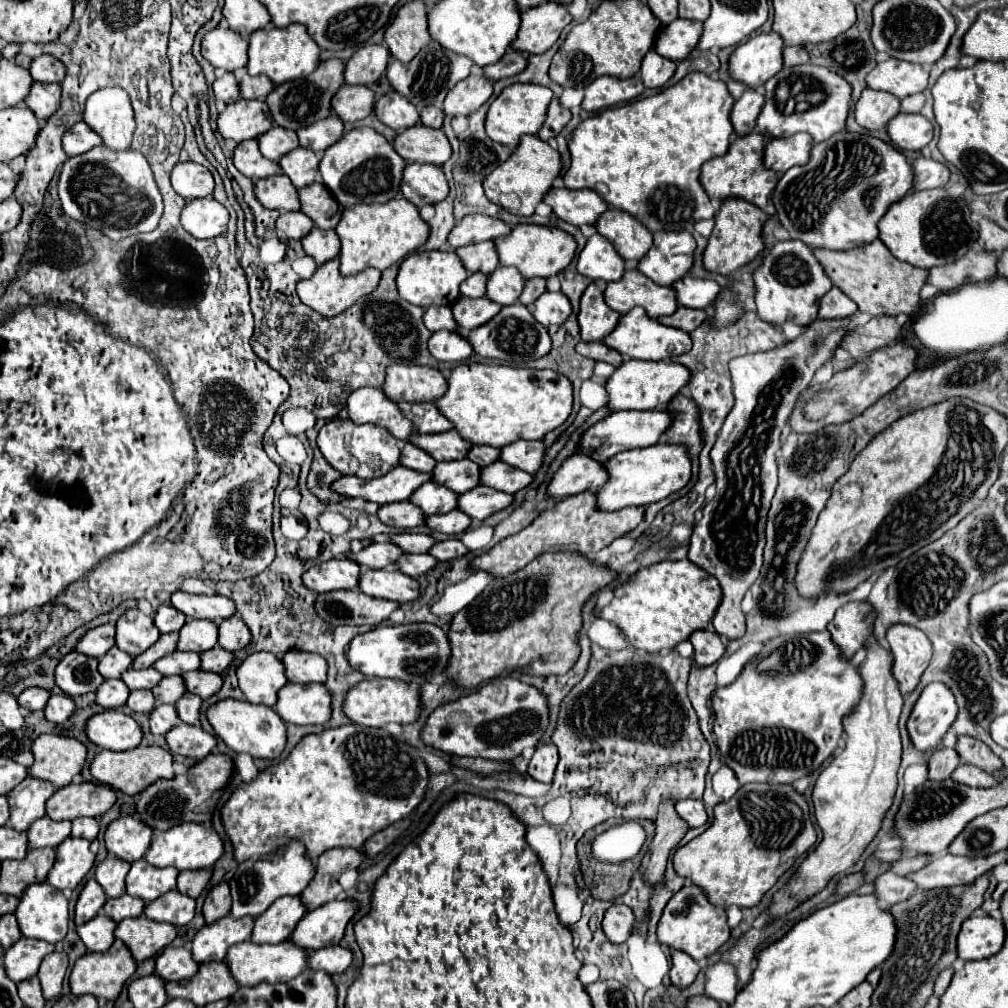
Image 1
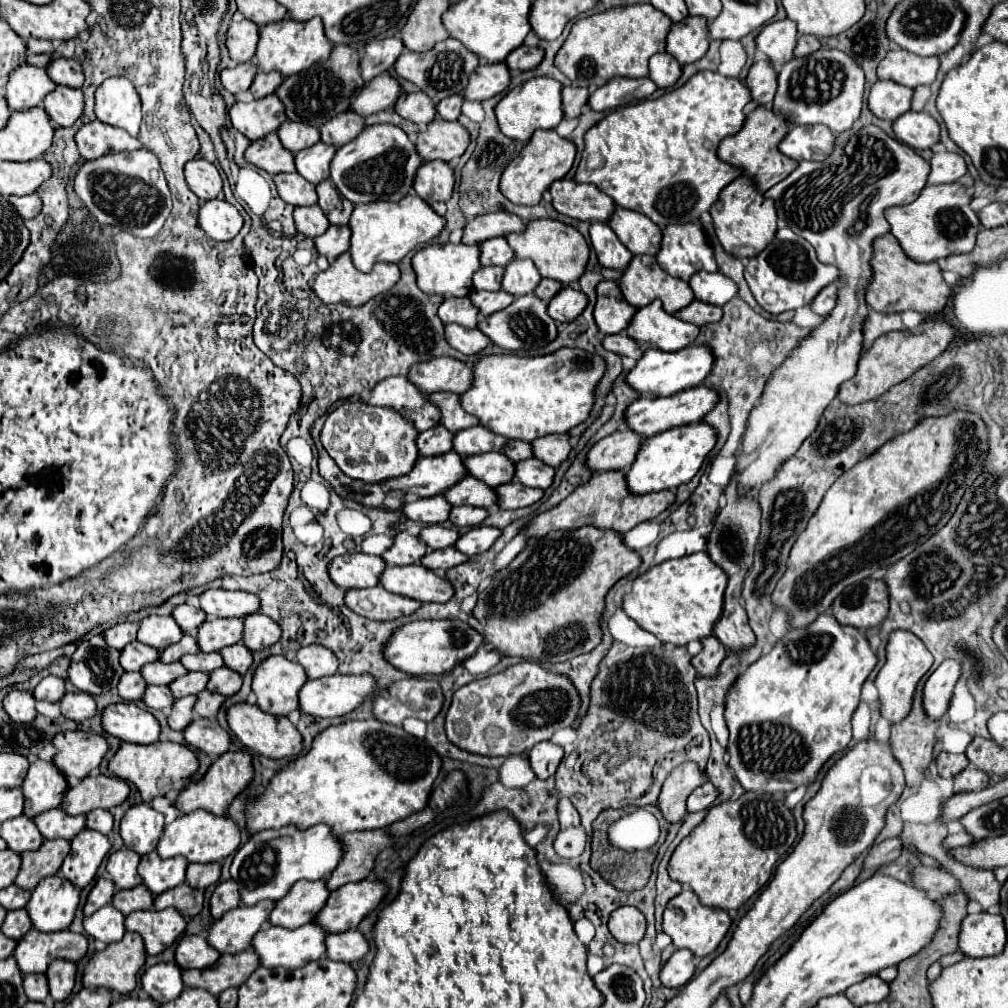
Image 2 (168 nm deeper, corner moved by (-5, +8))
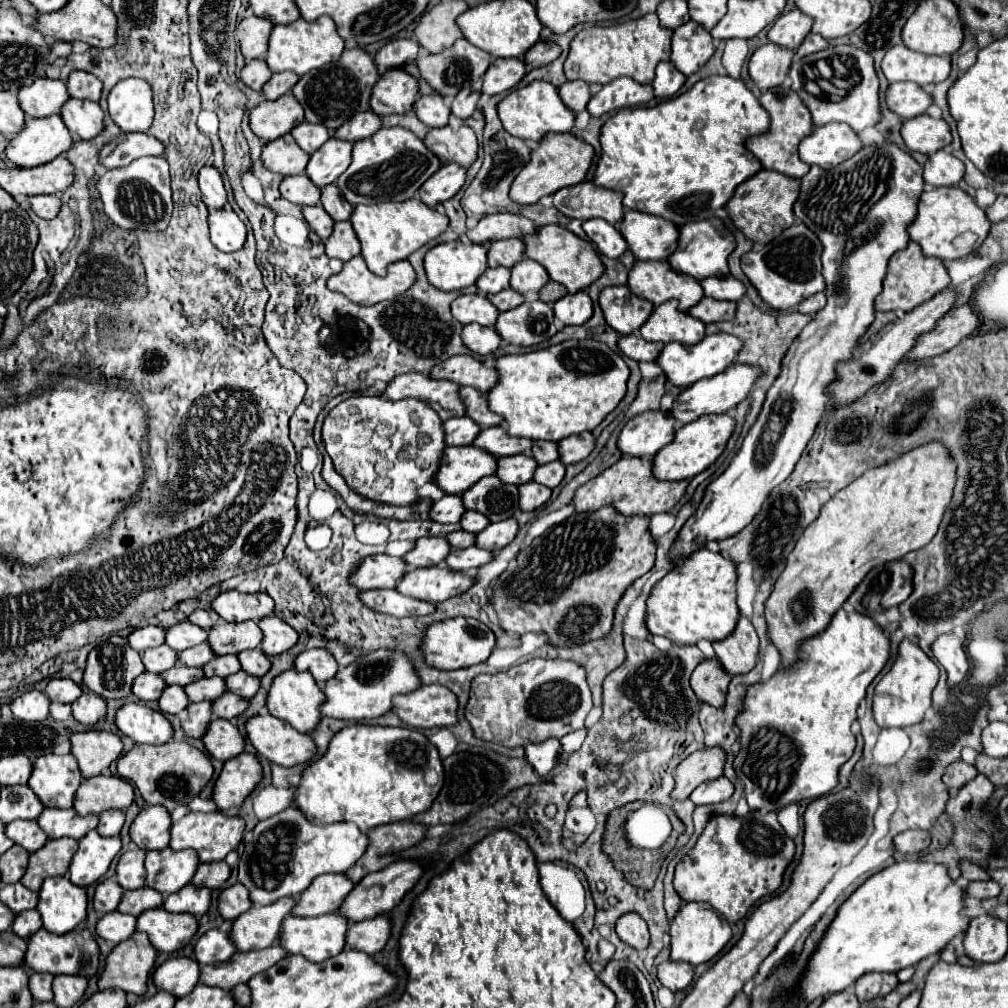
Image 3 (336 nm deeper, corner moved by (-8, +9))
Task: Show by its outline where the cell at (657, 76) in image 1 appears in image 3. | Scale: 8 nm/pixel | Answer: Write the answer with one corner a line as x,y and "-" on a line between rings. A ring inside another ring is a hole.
660,63
656,67
656,77
652,81
656,97
670,99
678,93
678,89
684,85
686,77
672,65
672,63

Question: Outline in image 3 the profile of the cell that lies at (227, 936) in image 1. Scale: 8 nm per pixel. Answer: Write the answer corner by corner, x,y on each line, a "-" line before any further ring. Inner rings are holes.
294,897
278,899
274,905
268,907
250,907
250,911
242,913
230,931
232,941
236,943
238,951
254,951
266,949
274,945
280,937
282,921
292,913
296,905

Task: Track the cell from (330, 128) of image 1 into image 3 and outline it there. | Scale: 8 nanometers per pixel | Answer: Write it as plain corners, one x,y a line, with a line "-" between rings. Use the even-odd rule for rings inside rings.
364,111
354,115
350,121
346,121
338,131
336,131
336,139
344,139
344,141
362,141
364,137
372,137
374,131
378,131
382,127
382,119
372,113
372,111

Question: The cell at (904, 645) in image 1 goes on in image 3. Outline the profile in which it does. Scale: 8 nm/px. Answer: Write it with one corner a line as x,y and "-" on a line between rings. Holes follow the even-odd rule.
902,641
900,655
894,661
892,669
880,679
874,689
874,719
880,727
910,727
924,719
924,713
930,709
932,691
938,683
936,663
914,643

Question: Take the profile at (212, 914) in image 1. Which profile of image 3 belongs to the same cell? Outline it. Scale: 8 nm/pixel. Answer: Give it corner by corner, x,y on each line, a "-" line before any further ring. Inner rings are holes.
236,883
228,889
224,889
218,897
218,911
224,919
236,919
242,913
246,913
252,907
250,903
250,893
244,885

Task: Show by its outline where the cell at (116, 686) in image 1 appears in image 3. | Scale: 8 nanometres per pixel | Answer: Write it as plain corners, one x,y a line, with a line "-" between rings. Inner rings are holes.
142,673
132,687
134,695
142,701
156,701
162,695
162,689
166,689
166,681
154,673

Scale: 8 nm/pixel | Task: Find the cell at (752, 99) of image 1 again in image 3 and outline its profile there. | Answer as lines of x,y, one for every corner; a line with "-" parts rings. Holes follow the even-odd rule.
766,43
754,51
754,55
748,61
748,71
760,91
784,83
792,63
792,55
794,55
792,49
782,49
780,45
774,43

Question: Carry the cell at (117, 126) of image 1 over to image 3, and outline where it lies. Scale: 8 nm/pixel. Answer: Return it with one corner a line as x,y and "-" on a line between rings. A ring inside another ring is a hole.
142,79
120,81
108,95
108,111
124,133
146,133
154,119
150,85

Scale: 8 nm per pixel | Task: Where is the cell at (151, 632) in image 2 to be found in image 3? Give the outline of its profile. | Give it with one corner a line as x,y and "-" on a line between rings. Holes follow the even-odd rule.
188,619
180,621
178,625
174,625
172,629
166,631
166,645
170,645
178,653
188,647
194,647
206,639
208,639
208,633
202,631
202,627
192,625

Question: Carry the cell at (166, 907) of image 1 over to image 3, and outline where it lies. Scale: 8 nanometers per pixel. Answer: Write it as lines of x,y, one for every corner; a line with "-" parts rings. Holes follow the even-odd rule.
186,885
178,893
172,893
164,899
164,909
166,911
178,911
178,913
190,913
194,917
202,917
212,901
212,891
208,887
198,887
198,885

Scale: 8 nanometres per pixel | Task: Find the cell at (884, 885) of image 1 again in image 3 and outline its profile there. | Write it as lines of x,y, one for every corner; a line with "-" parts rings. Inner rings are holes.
974,881
968,885
968,895
974,899
992,899
998,897
1002,887
996,881

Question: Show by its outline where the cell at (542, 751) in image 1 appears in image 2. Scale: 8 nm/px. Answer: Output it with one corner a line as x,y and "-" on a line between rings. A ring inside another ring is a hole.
539,742
529,752
531,768
537,774
537,778
541,778
541,780
555,774
561,758
563,758
563,748
553,742

